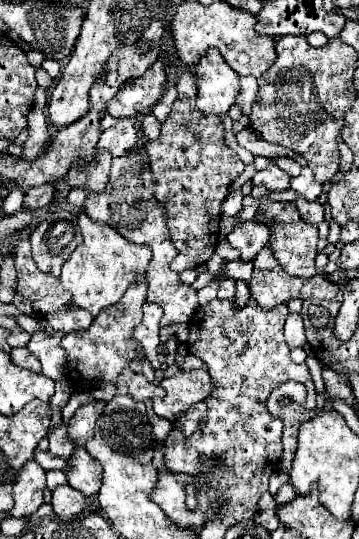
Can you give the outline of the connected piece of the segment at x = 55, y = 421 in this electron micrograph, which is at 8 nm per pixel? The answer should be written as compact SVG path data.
M57 331L53 336L45 336L45 332L35 332L29 350L41 360L43 374L55 380L55 394L51 398L52 420L47 435L51 434L55 428L61 424L61 404L71 396L71 386L67 380L67 368L65 368L65 350L61 348L61 340L66 333Z

